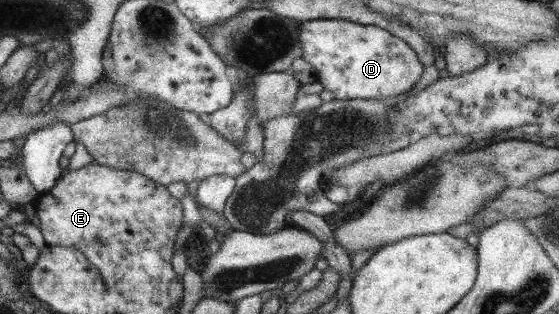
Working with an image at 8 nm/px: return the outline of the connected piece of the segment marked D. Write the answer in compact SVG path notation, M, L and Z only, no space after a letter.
M317 19L301 22L297 36L302 47L301 57L312 64L316 80L322 83L324 89L333 92L336 99L390 99L414 88L425 70L416 51L406 41L378 26L348 20Z

